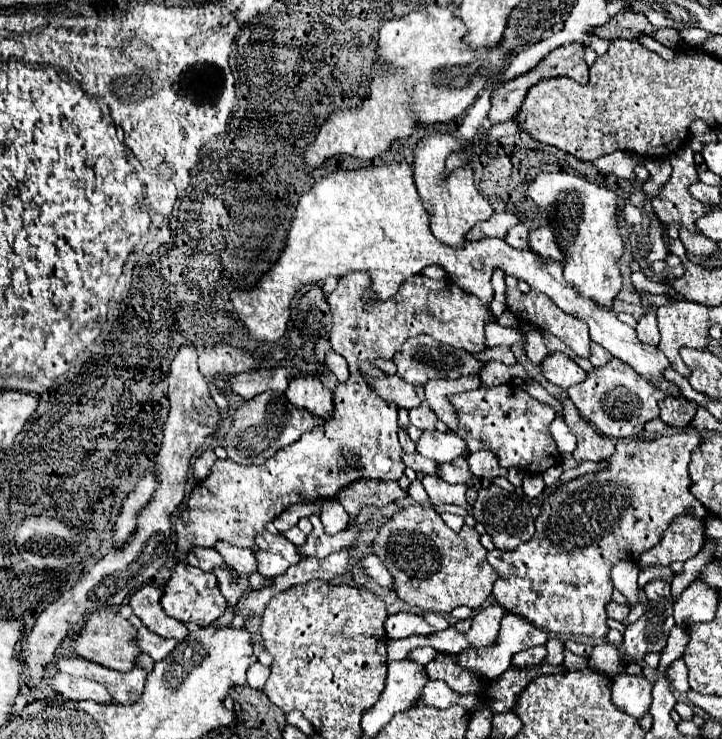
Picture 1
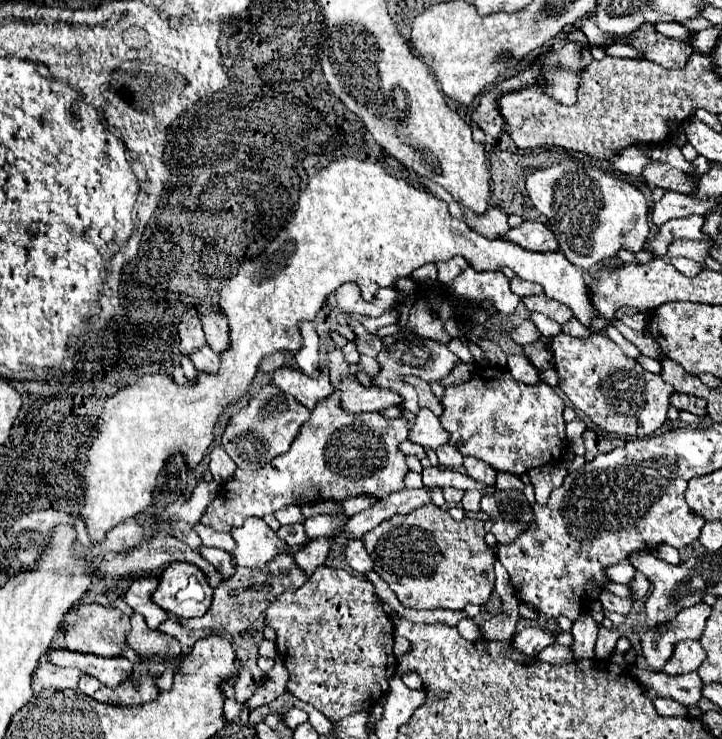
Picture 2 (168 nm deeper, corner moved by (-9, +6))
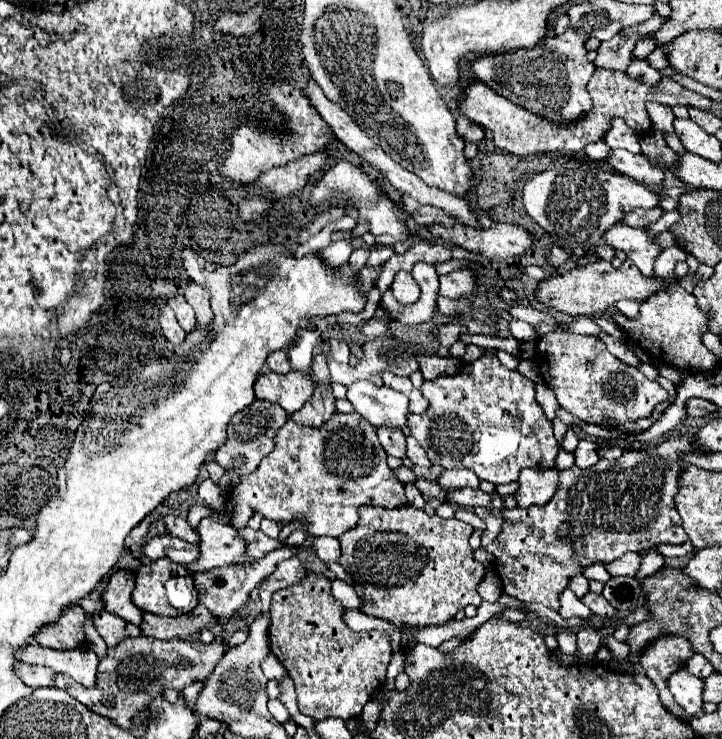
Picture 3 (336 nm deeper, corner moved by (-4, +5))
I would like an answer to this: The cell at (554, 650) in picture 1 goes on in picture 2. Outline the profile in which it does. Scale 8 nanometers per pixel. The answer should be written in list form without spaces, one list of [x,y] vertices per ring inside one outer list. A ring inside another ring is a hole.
[[[584,613],[574,621],[572,627],[574,633],[574,643],[572,643],[572,651],[574,651],[574,659],[592,659],[594,657],[594,647],[596,647],[596,635],[598,635],[598,625],[594,623],[594,619]]]

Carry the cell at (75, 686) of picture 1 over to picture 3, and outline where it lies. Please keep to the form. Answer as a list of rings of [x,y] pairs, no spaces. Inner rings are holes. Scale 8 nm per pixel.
[[[17,664],[17,674],[21,676],[21,680],[31,686],[31,688],[51,688],[53,680],[55,680],[55,672],[49,668],[41,668],[41,666],[29,666],[29,664]]]

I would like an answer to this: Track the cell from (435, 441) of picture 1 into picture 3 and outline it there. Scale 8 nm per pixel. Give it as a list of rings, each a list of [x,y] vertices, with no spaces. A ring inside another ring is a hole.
[[[361,380],[349,386],[347,400],[373,426],[383,428],[405,428],[409,416],[409,398],[387,386],[377,388],[375,384]]]

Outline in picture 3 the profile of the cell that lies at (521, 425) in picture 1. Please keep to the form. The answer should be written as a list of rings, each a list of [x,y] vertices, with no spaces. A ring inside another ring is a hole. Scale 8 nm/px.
[[[481,356],[479,360],[471,362],[471,364],[463,364],[461,370],[455,376],[445,376],[445,378],[437,378],[433,382],[423,382],[421,386],[421,394],[429,400],[429,408],[423,414],[411,414],[409,416],[409,430],[413,434],[413,438],[425,448],[425,452],[429,454],[429,458],[433,460],[433,464],[441,464],[443,468],[471,468],[473,472],[477,472],[477,476],[481,480],[489,480],[493,484],[507,484],[519,478],[519,472],[523,468],[533,468],[533,470],[545,470],[545,468],[555,468],[555,456],[557,456],[557,440],[553,436],[553,422],[545,416],[543,408],[539,406],[539,402],[535,400],[535,384],[521,376],[519,372],[513,372],[509,368],[505,368],[497,356]]]

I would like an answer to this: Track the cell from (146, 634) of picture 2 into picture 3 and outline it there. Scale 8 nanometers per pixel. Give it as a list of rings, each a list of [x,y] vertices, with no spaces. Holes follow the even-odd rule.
[[[99,612],[99,614],[93,614],[93,624],[97,626],[97,632],[103,636],[103,640],[107,642],[109,648],[113,648],[113,644],[119,644],[121,640],[129,638],[125,626],[127,622],[113,616],[111,612]]]

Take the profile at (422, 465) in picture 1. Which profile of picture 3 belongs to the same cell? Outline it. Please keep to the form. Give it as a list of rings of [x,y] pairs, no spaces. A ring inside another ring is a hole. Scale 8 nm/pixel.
[[[377,428],[377,434],[379,434],[379,442],[383,444],[383,448],[389,456],[397,456],[397,458],[407,456],[407,442],[405,442],[405,436],[401,430]]]

